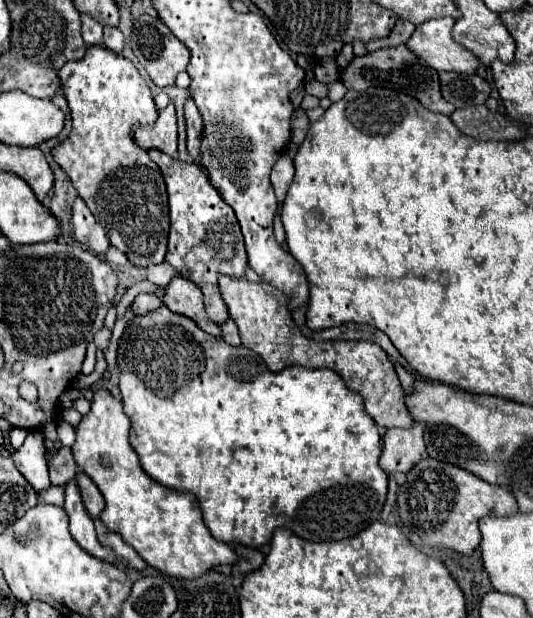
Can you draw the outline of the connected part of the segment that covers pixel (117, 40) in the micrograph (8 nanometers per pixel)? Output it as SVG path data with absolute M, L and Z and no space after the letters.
M111 26L111 28L105 28L103 44L105 44L109 50L113 50L113 52L121 54L123 44L125 44L125 36L121 34L121 30L119 30L119 28L113 28L113 26Z

